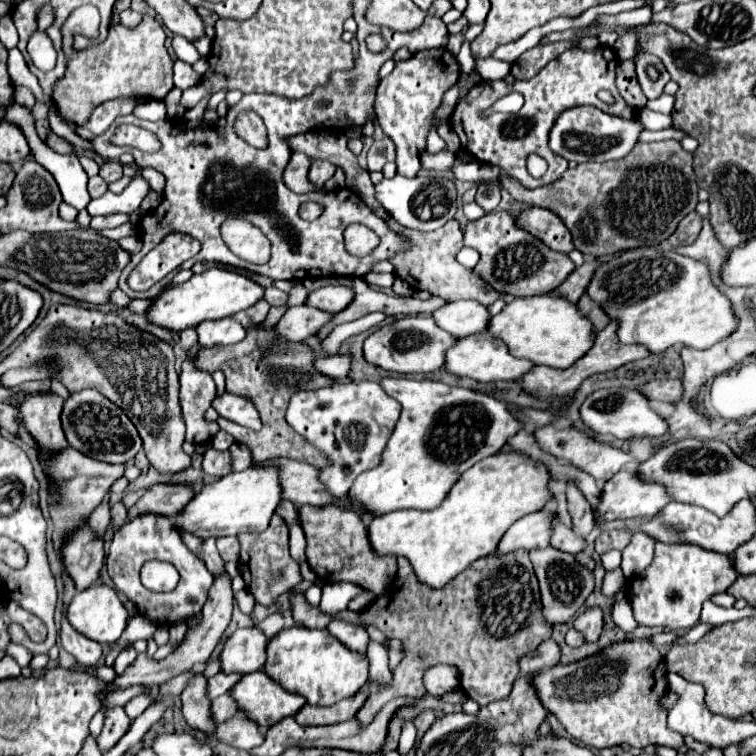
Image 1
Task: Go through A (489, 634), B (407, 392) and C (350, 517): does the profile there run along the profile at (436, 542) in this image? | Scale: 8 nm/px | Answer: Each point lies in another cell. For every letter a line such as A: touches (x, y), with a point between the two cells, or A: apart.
A: touches (446, 583)
B: touches (444, 497)
C: touches (373, 548)

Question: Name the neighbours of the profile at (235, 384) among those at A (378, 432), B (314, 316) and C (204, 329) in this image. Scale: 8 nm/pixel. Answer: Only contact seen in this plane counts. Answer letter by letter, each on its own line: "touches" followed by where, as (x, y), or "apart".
A: touches (300, 433)
B: touches (276, 335)
C: touches (229, 344)

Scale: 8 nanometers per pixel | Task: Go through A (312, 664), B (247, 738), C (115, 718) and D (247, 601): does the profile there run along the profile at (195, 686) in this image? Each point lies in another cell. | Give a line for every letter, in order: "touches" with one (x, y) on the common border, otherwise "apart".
A: apart
B: touches (214, 731)
C: apart
D: apart

